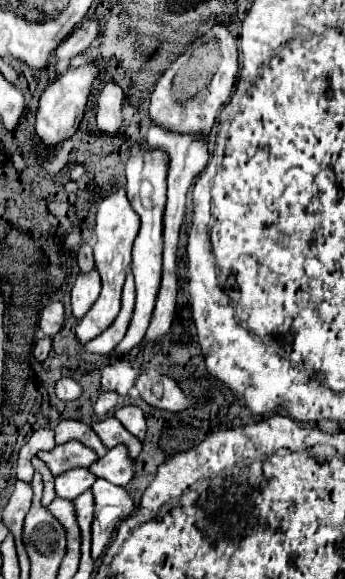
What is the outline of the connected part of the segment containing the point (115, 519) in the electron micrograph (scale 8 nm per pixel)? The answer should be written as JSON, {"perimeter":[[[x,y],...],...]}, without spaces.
{"perimeter":[[[95,480],[91,492],[95,498],[95,512],[91,524],[91,554],[93,560],[99,562],[117,524],[135,510],[135,504],[125,488],[109,484],[107,480]]]}

